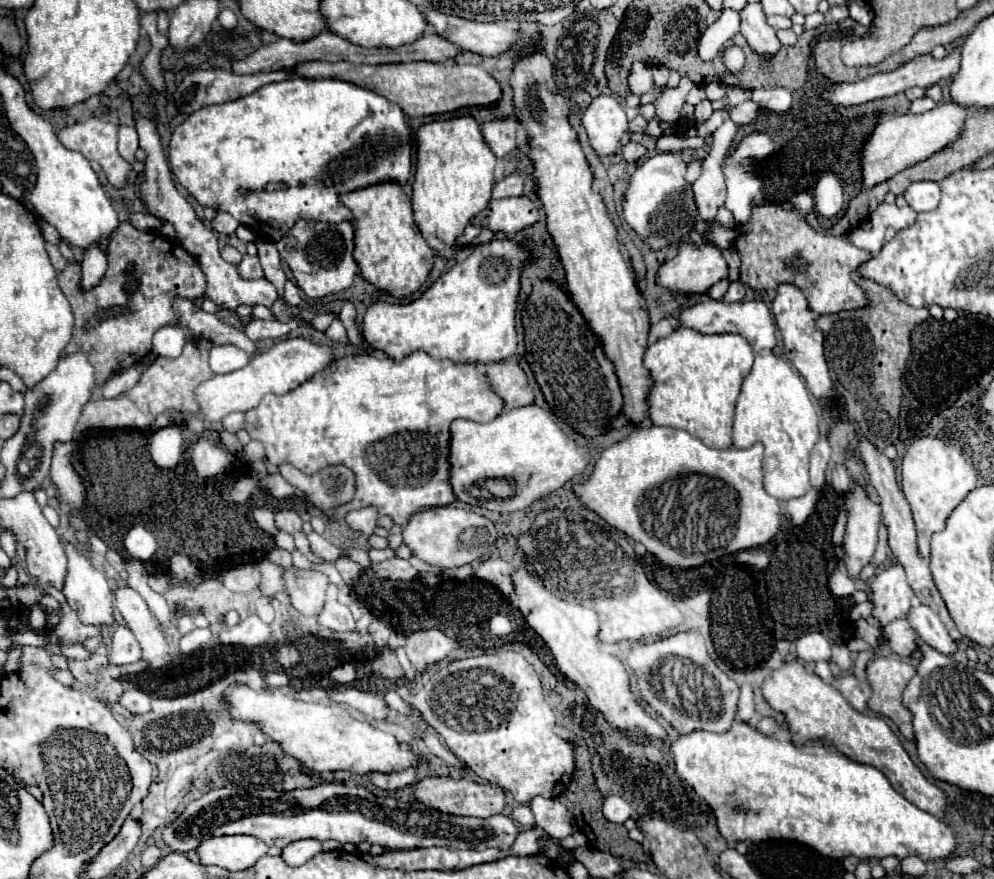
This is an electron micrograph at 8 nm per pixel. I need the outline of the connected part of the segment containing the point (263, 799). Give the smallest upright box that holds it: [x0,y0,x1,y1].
[161,782,519,852]

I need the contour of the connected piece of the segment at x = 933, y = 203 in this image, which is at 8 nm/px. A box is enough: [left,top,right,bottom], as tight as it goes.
[903,182,941,212]

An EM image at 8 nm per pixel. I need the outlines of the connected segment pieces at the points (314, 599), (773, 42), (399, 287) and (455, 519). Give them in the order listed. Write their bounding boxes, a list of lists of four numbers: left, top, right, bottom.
[[285,568,329,616],[741,2,781,60],[339,182,433,296],[403,506,497,568]]

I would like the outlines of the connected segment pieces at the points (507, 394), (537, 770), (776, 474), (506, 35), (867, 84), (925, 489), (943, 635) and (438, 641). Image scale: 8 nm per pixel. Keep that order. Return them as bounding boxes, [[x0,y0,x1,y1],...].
[[485,360,533,408],[405,650,573,804],[733,352,819,500],[419,8,517,56],[823,48,961,106],[901,438,977,554],[907,604,957,654],[407,630,453,674]]

